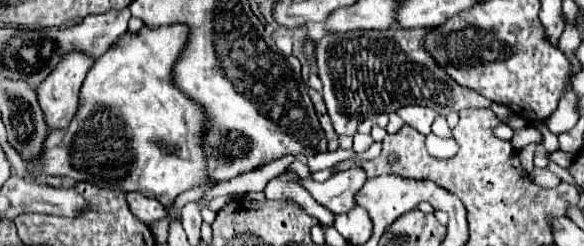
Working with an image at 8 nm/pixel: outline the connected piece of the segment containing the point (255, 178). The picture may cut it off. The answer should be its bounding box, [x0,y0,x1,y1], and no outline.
[199,154,295,208]

